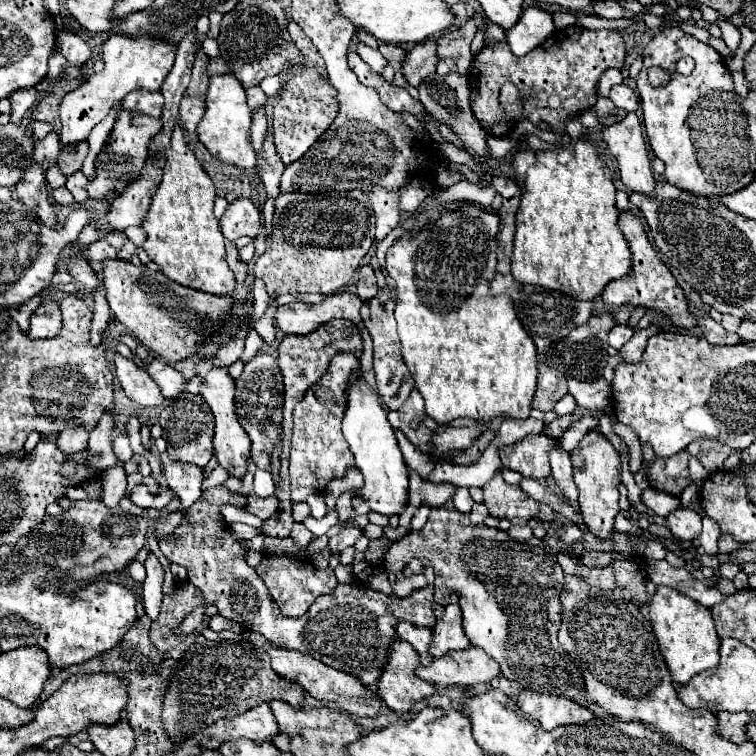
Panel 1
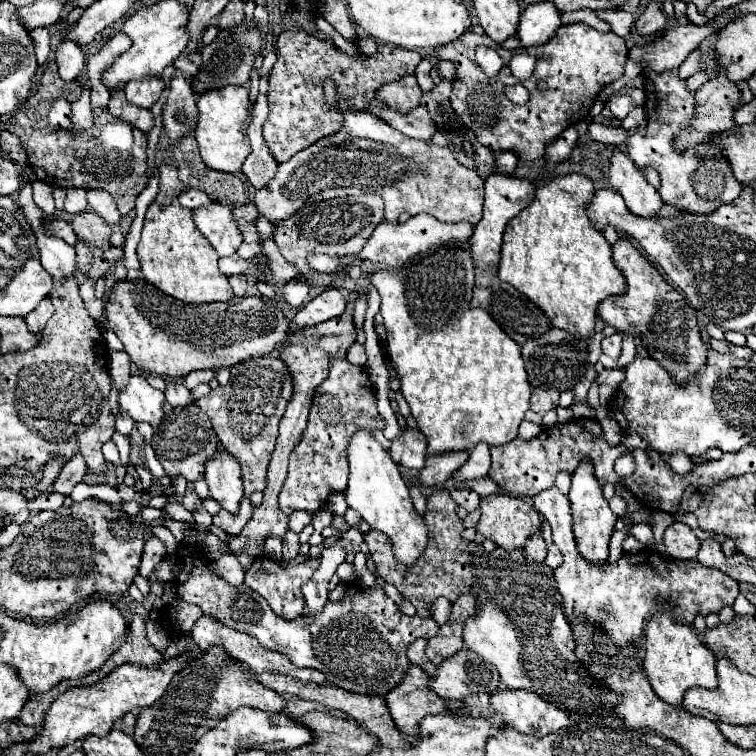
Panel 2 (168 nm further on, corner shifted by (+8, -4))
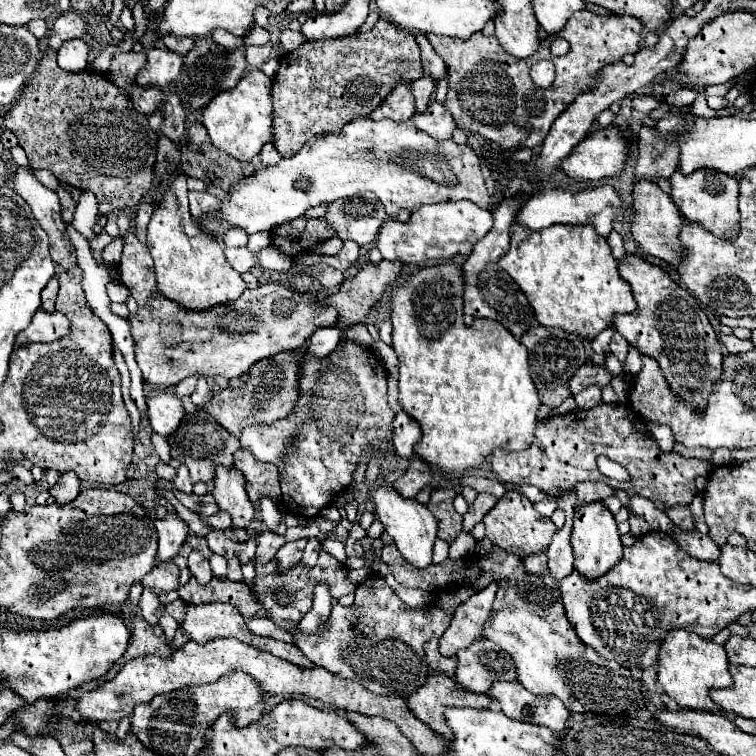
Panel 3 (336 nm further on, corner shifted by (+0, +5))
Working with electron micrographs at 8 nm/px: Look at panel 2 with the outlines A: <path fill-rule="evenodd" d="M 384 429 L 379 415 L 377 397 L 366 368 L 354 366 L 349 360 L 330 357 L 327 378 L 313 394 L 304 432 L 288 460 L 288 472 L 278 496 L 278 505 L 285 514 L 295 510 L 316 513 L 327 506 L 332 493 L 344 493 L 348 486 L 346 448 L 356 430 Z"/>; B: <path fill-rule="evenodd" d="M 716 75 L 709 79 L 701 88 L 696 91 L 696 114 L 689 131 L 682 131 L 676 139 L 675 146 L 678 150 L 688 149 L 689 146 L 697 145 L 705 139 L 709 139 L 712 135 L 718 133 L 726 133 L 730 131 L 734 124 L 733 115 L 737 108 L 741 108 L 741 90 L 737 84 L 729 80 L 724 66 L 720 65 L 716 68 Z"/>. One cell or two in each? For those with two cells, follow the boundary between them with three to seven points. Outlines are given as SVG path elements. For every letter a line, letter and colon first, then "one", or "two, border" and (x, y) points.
A: one
B: one

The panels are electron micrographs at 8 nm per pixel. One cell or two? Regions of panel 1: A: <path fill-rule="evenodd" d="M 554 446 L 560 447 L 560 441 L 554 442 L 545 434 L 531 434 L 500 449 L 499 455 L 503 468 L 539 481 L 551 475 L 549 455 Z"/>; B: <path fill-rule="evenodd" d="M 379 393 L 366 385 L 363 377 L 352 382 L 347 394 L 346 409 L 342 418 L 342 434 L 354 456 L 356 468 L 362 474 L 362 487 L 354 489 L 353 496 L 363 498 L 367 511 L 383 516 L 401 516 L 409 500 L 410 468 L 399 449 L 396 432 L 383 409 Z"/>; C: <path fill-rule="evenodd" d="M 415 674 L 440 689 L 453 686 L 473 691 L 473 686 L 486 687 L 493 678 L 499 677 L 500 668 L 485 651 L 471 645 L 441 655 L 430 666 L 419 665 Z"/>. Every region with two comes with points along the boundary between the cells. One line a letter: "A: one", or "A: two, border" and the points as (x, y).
A: one
B: one
C: one

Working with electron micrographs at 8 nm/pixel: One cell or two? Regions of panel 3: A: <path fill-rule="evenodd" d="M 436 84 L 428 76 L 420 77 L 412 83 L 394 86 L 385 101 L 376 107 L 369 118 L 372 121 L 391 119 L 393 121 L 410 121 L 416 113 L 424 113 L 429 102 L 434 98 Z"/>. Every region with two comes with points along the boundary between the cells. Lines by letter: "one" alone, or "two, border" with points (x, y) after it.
A: two, border (410, 84), (409, 88), (416, 112)

